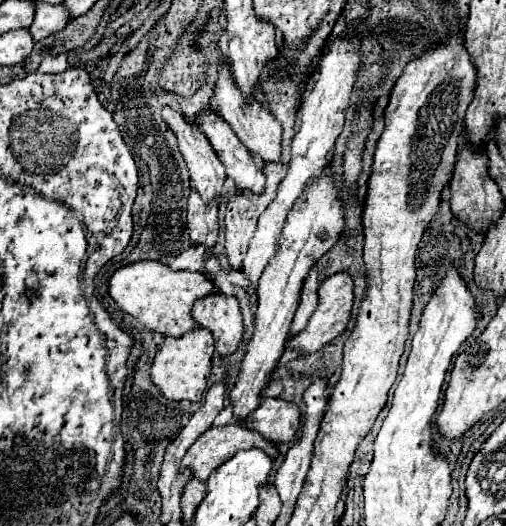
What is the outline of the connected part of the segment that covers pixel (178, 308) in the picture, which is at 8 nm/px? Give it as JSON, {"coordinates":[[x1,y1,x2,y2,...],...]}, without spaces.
{"coordinates":[[150,260,122,266,110,278,110,296,124,312,138,318,152,332,174,338,180,338,198,326,192,318,194,302,216,292,220,292,216,284,202,272,176,272,162,262]]}

